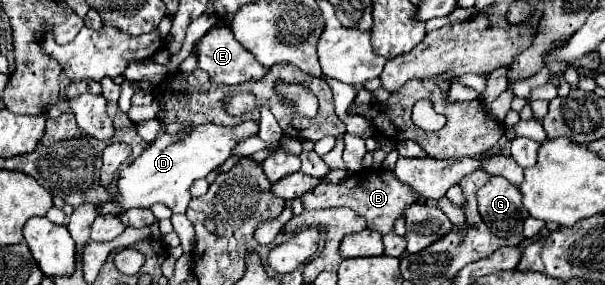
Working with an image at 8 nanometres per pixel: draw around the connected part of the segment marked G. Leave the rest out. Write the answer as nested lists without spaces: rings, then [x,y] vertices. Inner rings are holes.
[[[491,175],[489,183],[485,183],[477,191],[477,203],[479,203],[479,215],[493,235],[511,237],[513,233],[523,231],[523,221],[529,217],[529,213],[525,211],[525,207],[521,203],[521,191],[515,185],[511,185],[505,177]]]

